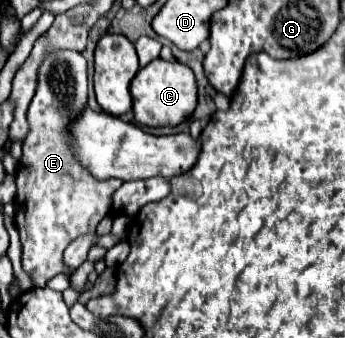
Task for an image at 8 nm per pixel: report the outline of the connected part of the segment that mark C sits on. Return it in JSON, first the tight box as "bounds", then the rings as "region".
{"bounds":[130,59,198,127],"region":[[[154,59],[152,63],[148,63],[148,67],[142,67],[136,73],[136,77],[130,83],[130,95],[134,119],[146,127],[162,127],[162,125],[180,125],[194,113],[198,89],[194,73],[188,65],[182,65],[178,61]]]}

